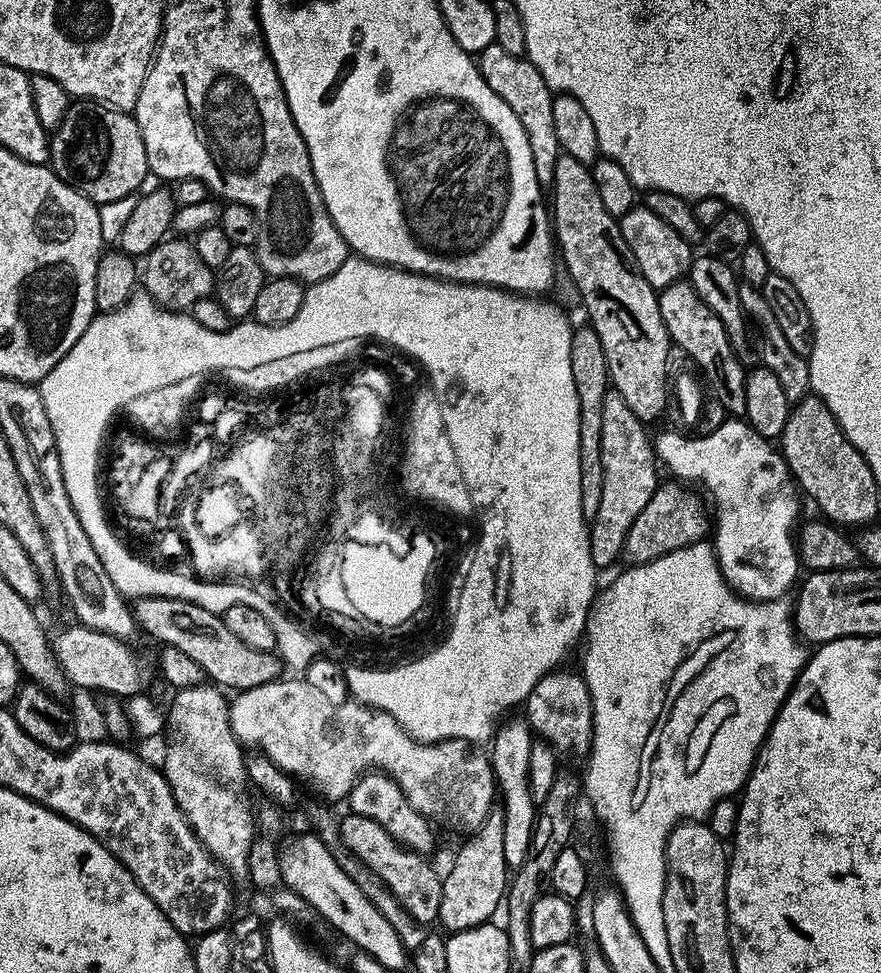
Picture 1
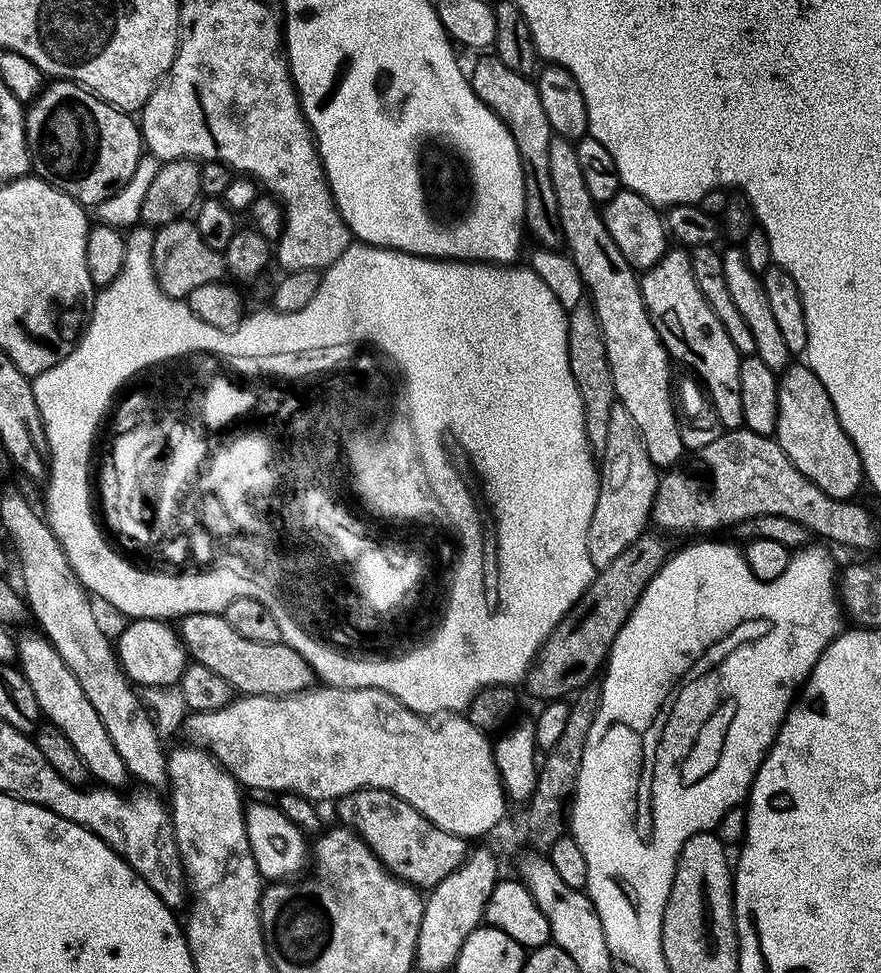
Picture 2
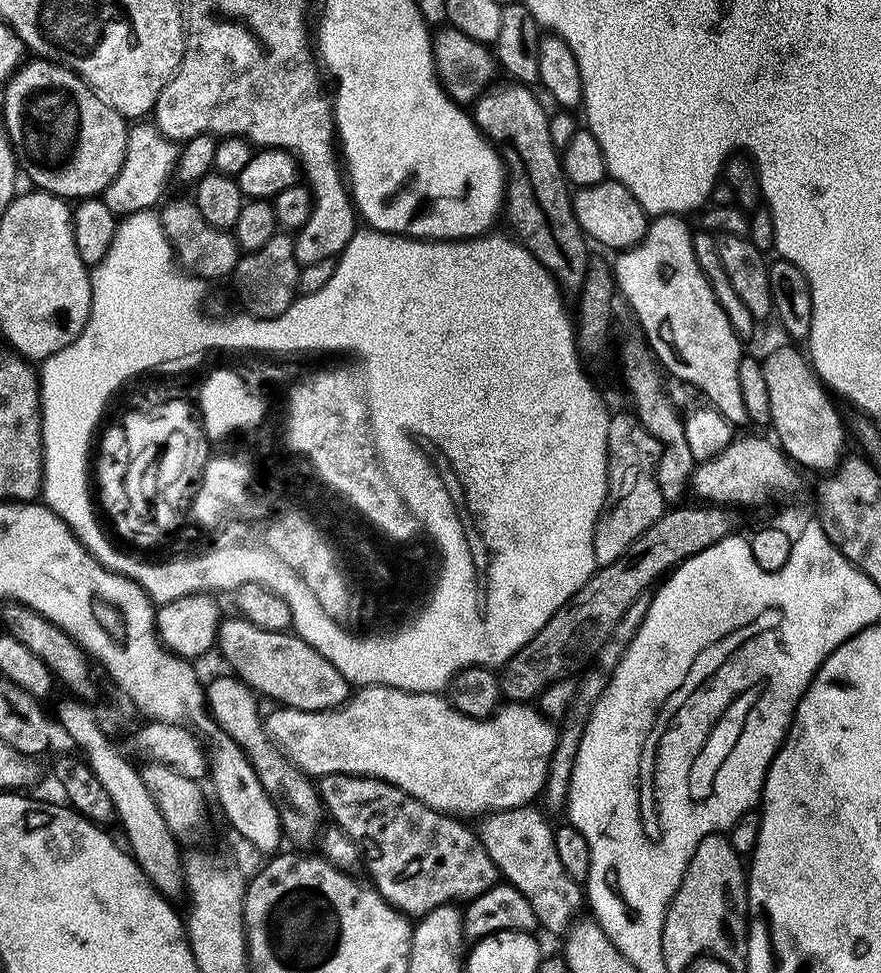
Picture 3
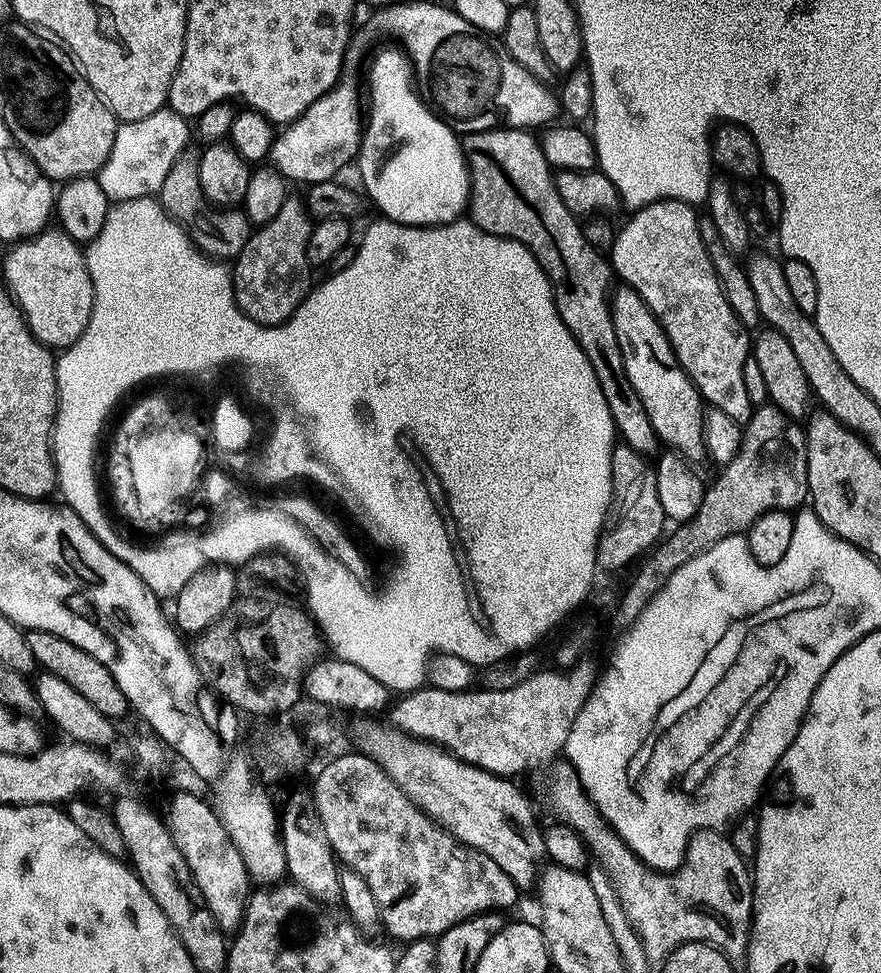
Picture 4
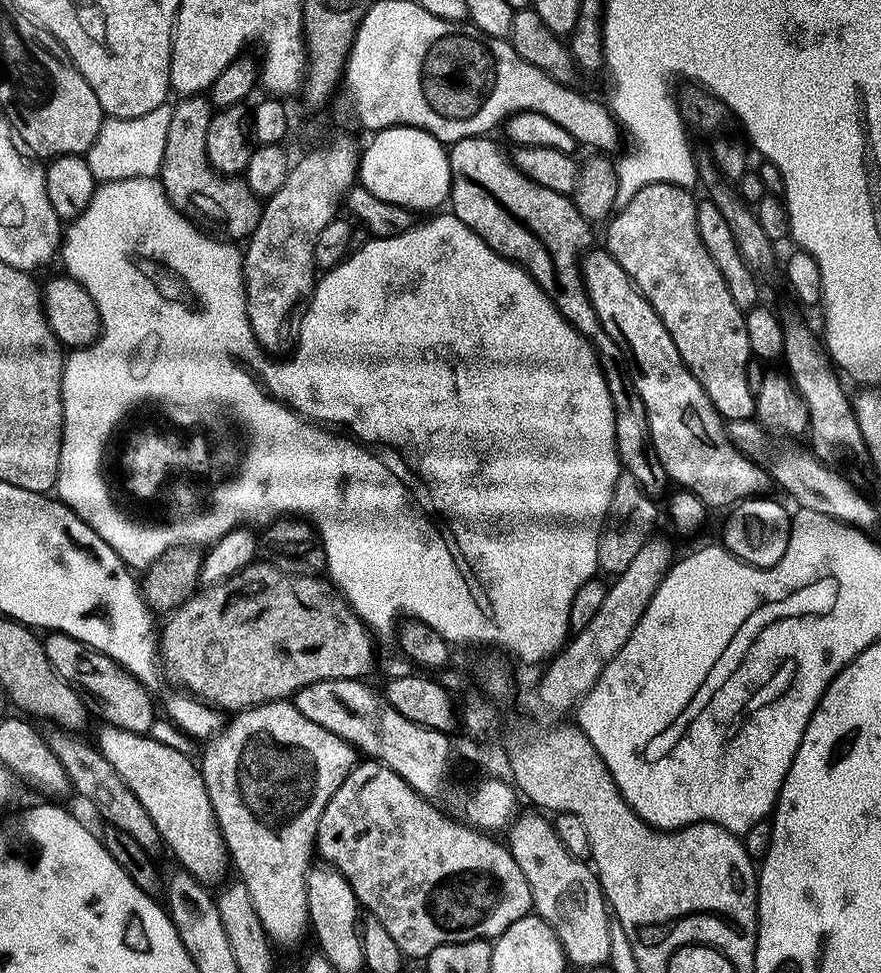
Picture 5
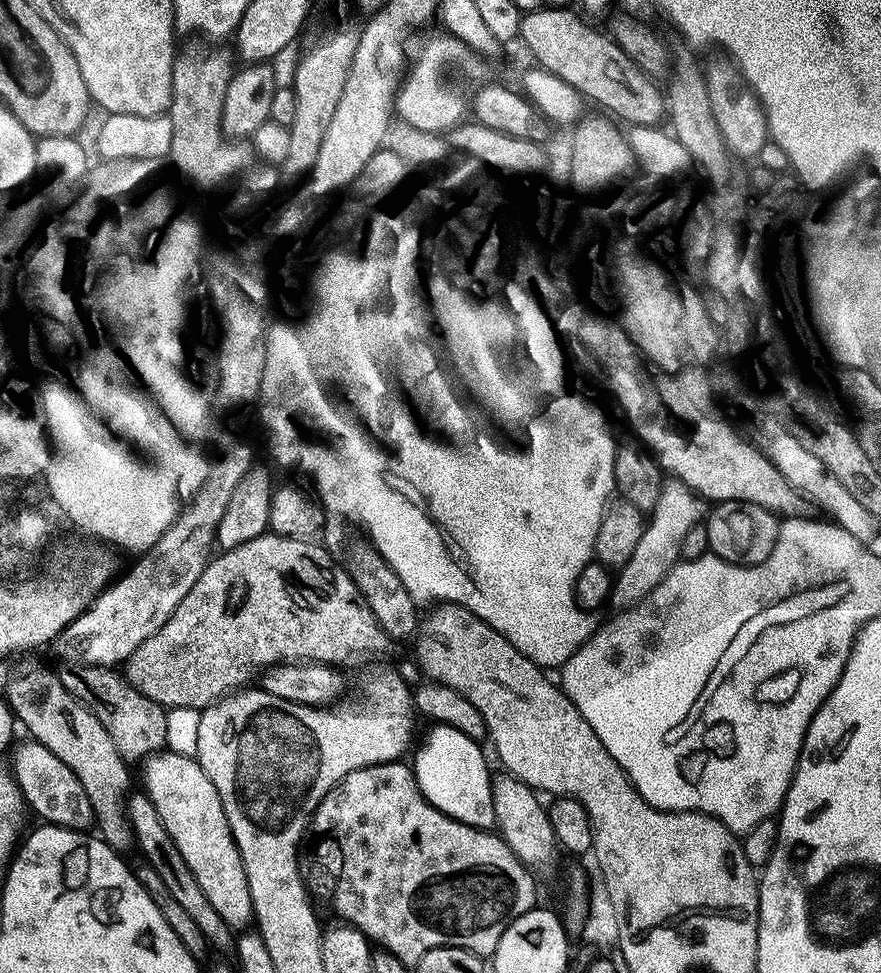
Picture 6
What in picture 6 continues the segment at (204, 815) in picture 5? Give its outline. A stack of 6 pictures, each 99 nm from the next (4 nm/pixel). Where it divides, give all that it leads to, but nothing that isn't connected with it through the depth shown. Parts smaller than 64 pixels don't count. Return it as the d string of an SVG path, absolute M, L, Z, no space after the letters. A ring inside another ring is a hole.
M168 751L153 752L143 761L142 791L150 798L162 826L166 826L166 834L170 834L176 843L178 854L182 854L182 862L190 866L190 874L194 874L198 886L202 886L202 894L206 894L210 906L218 910L220 917L233 930L247 929L254 917L250 887L243 868L245 858L238 854L222 798L195 758Z

